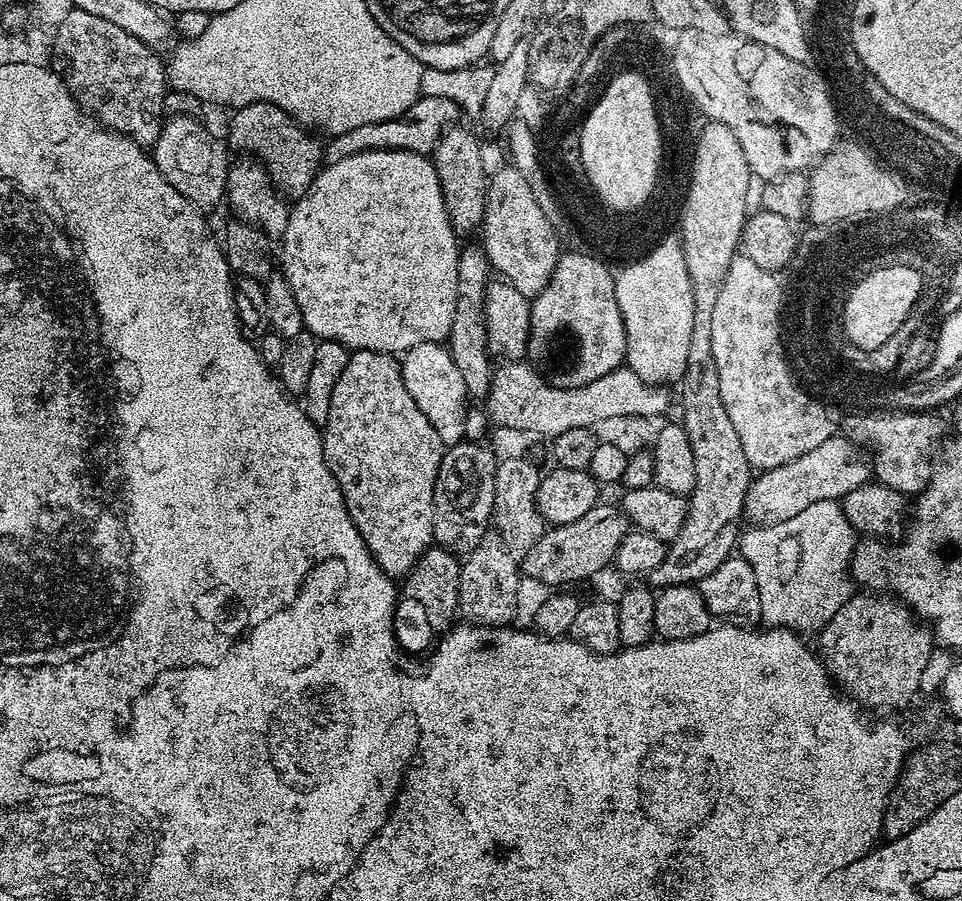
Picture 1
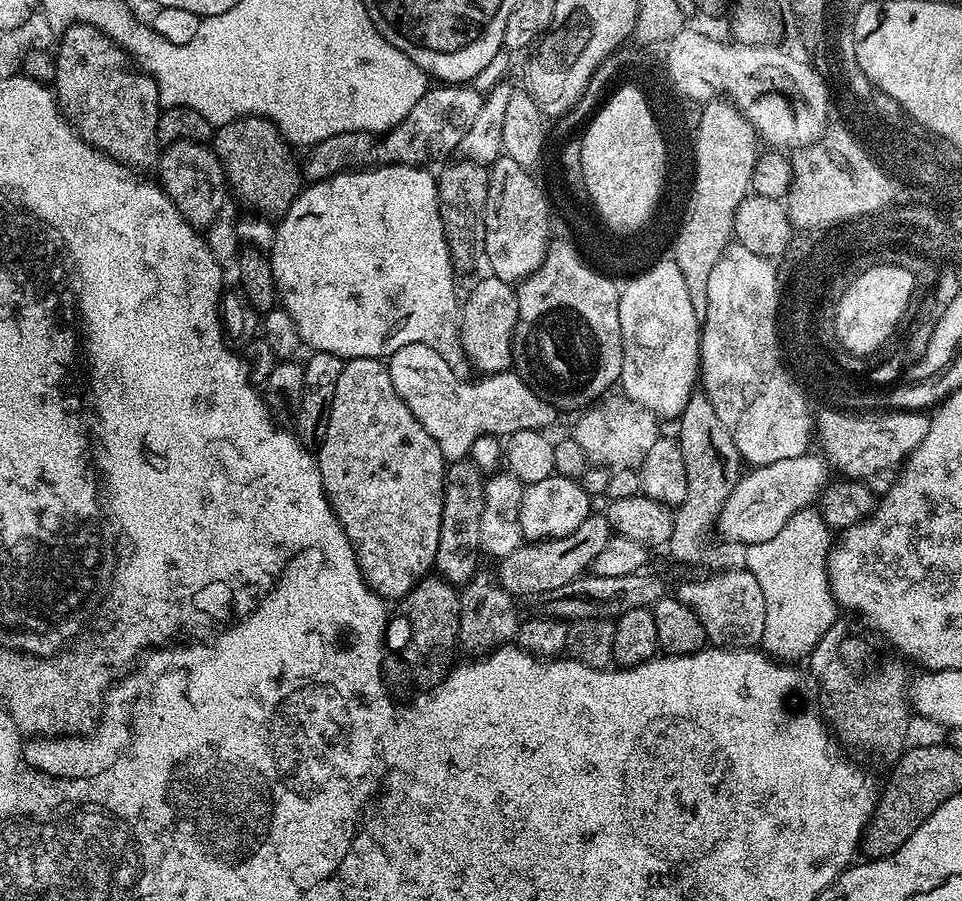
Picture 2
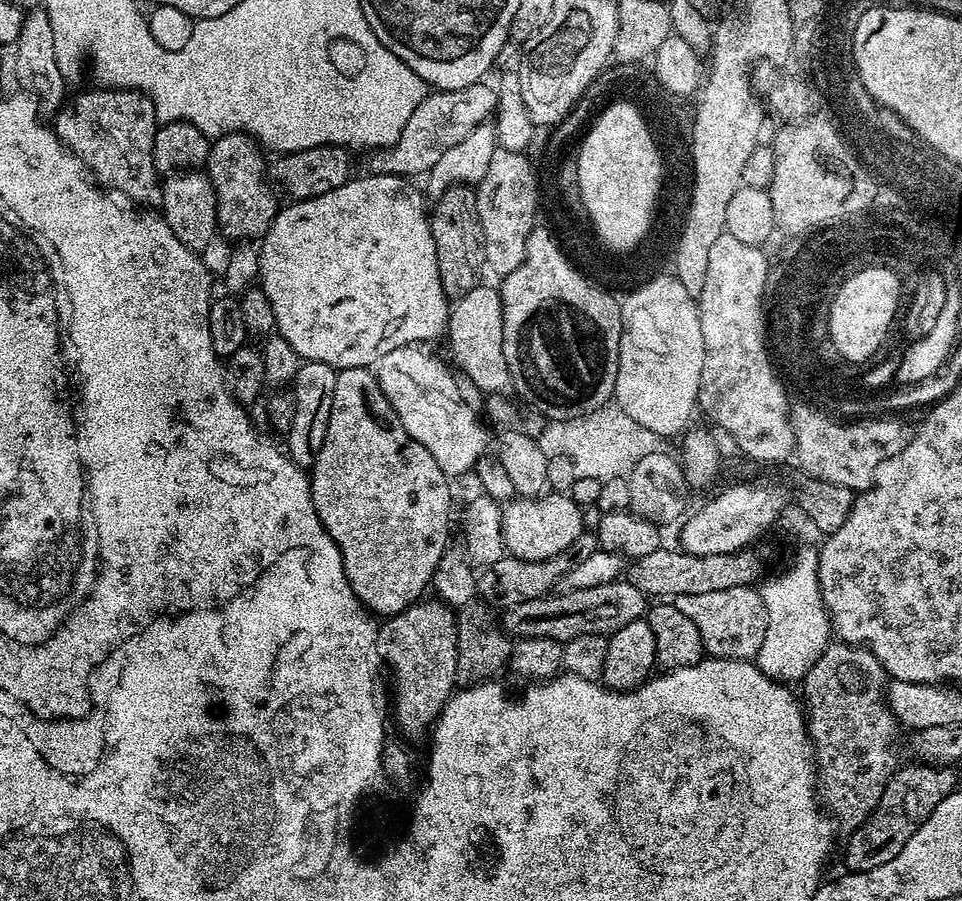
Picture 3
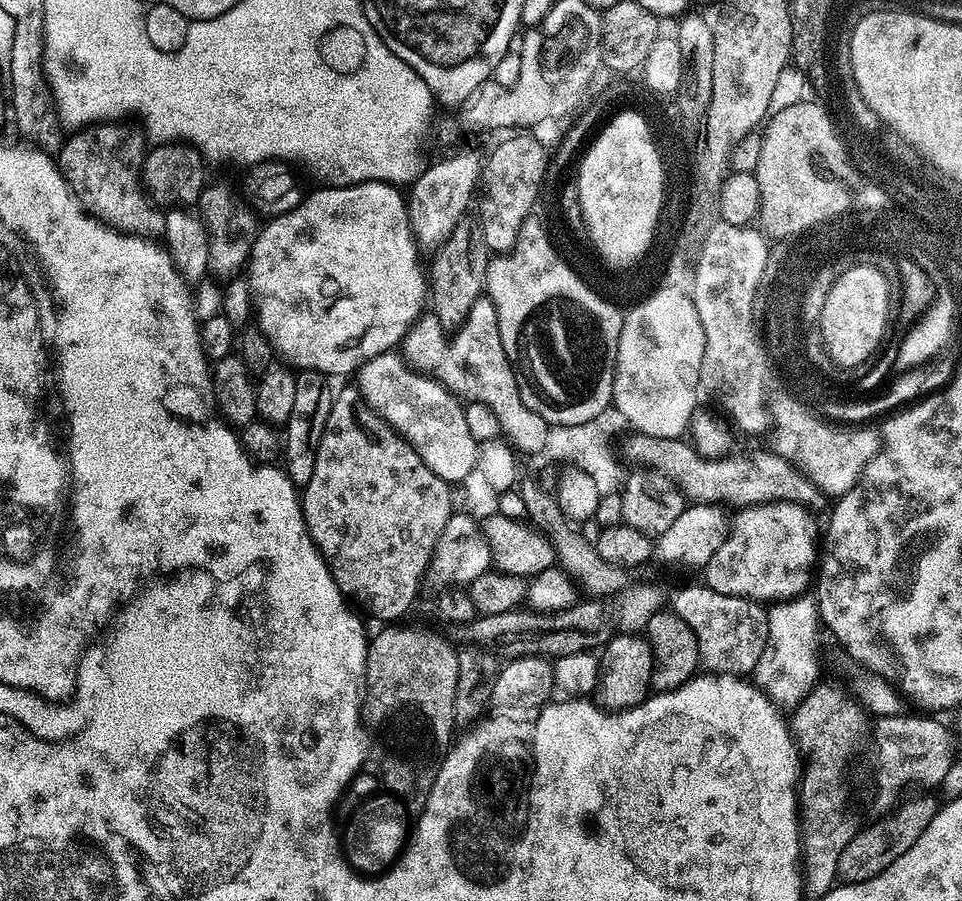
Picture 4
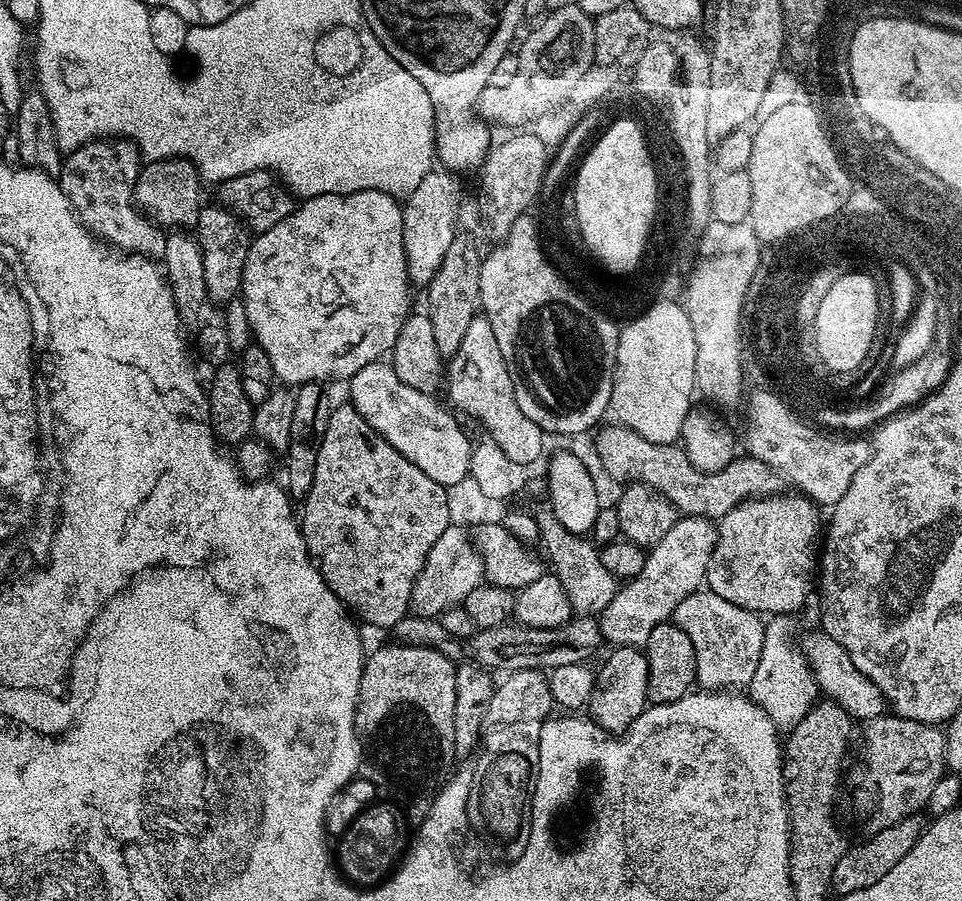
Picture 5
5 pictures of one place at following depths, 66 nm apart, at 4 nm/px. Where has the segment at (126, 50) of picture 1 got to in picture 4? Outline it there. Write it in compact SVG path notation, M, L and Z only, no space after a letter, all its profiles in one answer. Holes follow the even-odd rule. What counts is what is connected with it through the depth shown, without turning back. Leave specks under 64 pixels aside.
M97 122L71 133L72 137L61 143L58 153L60 172L67 178L76 199L104 224L109 224L117 232L126 232L130 236L160 238L164 235L163 211L156 209L157 201L146 191L141 180L143 162L146 153L146 136L139 127L128 122Z

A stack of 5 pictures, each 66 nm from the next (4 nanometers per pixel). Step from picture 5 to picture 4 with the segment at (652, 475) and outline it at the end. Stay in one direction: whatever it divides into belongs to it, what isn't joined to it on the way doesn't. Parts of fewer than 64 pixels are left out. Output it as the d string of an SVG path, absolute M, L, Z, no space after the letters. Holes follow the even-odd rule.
M639 434L634 438L632 456L637 460L635 463L665 472L678 485L685 497L697 504L755 506L785 500L787 504L797 504L813 514L820 514L824 507L824 511L829 507L829 497L824 495L823 490L814 486L810 478L806 478L789 460L782 458L778 453L762 450L753 460L748 456L732 456L733 454L708 459L700 456L693 445L684 438L671 440Z

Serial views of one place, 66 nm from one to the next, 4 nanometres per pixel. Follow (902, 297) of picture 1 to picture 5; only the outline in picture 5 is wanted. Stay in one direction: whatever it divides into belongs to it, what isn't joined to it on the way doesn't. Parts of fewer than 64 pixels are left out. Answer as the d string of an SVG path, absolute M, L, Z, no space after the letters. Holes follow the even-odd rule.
M846 272L834 282L818 306L817 354L825 356L834 366L852 366L856 370L867 358L876 340L876 323L880 320L880 292L876 285L875 279Z

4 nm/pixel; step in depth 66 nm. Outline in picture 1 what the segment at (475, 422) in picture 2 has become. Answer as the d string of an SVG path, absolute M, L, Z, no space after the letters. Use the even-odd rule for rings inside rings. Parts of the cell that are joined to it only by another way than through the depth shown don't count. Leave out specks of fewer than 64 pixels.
M422 342L403 353L400 369L406 390L410 390L410 398L414 398L414 402L418 402L418 410L430 418L430 426L438 430L438 438L442 438L445 446L461 443L465 439L464 415L470 407L470 397L447 347L444 344ZM508 362L505 368L497 367L492 378L492 388L486 397L486 411L491 423L501 424L504 428L513 428L516 432L533 432L536 436L553 438L574 427L591 429L600 426L604 420L616 418L619 415L638 415L663 417L668 408L668 396L663 387L646 384L634 370L627 366L615 368L607 372L602 378L591 380L588 384L580 384L577 388L569 388L549 382L543 375L540 376L535 367L524 362Z

